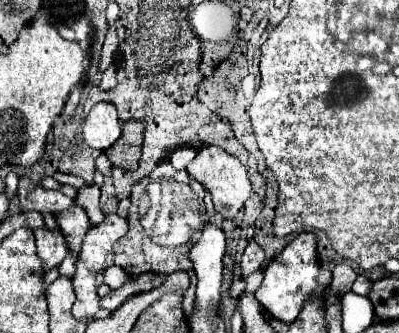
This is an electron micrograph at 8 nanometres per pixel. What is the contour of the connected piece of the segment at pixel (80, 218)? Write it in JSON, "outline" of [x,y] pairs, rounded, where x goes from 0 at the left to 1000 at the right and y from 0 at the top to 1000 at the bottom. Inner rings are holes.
{"outline":[[[180,616],[175,628],[145,640],[140,664],[145,664],[145,682],[150,682],[165,730],[180,748],[180,766],[190,772],[201,754],[201,730],[206,730],[216,694],[226,688],[226,664],[221,664],[216,634],[201,616]]]}

